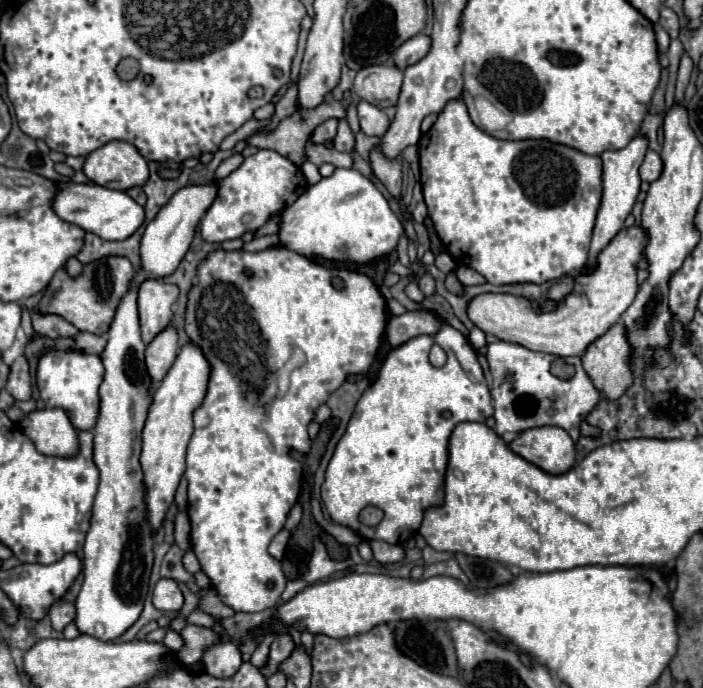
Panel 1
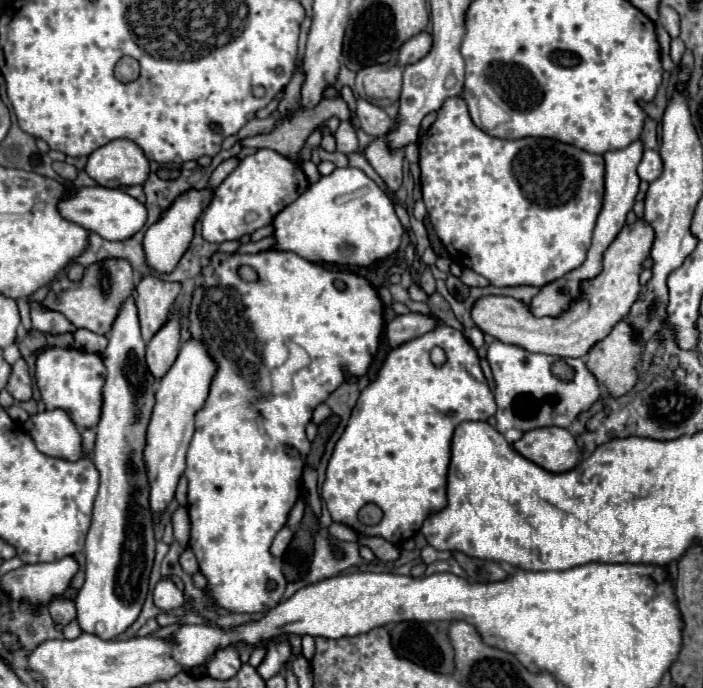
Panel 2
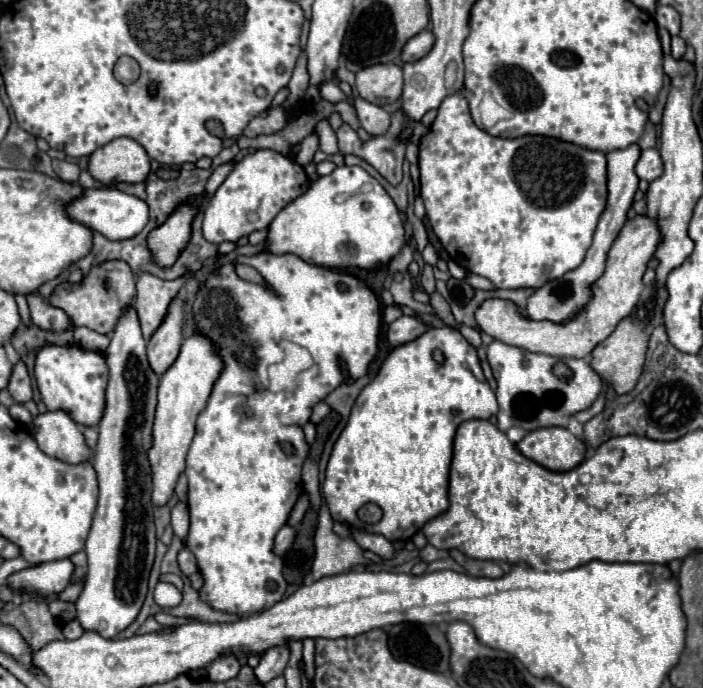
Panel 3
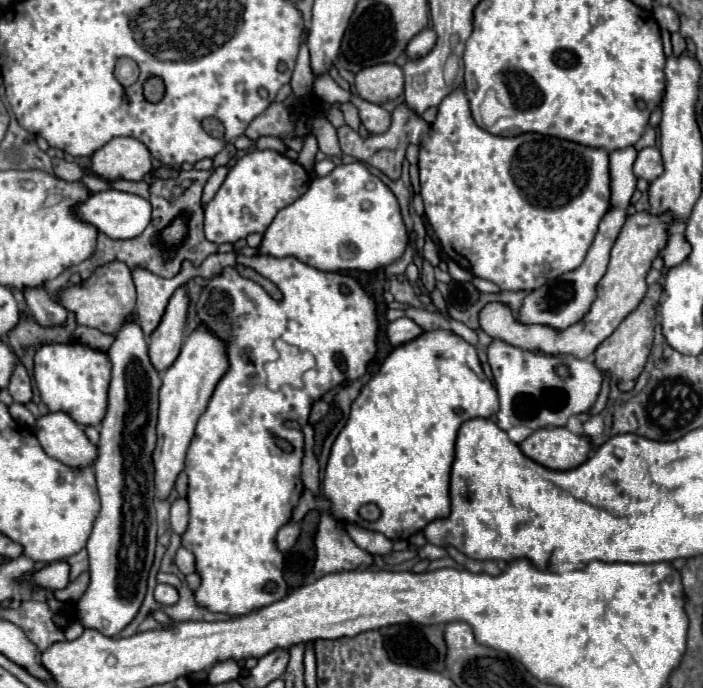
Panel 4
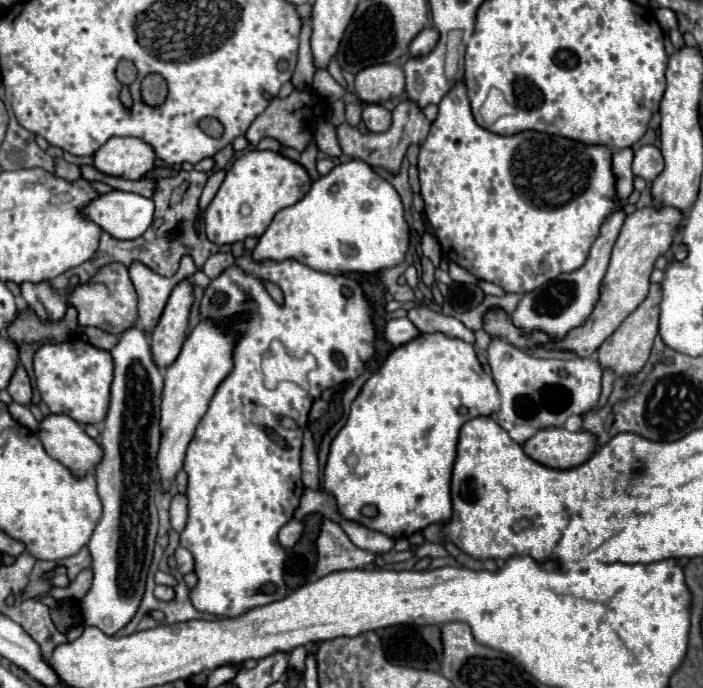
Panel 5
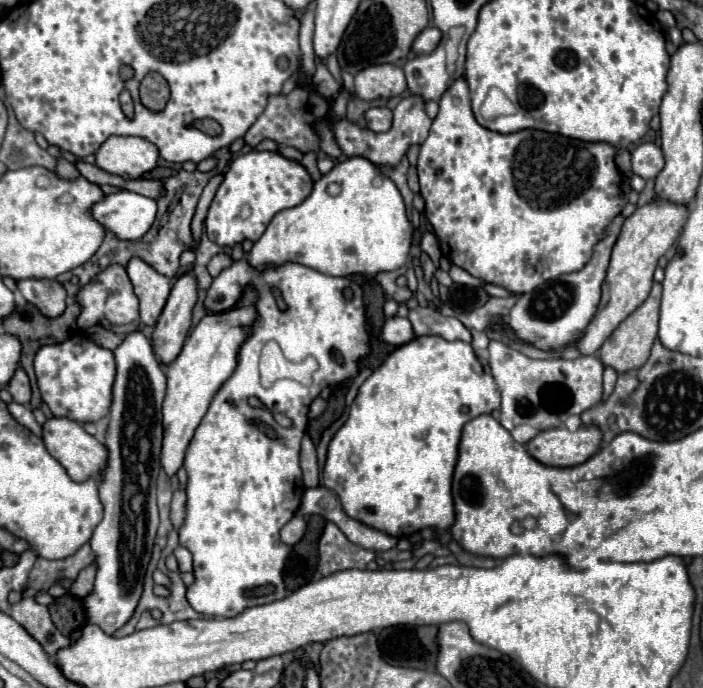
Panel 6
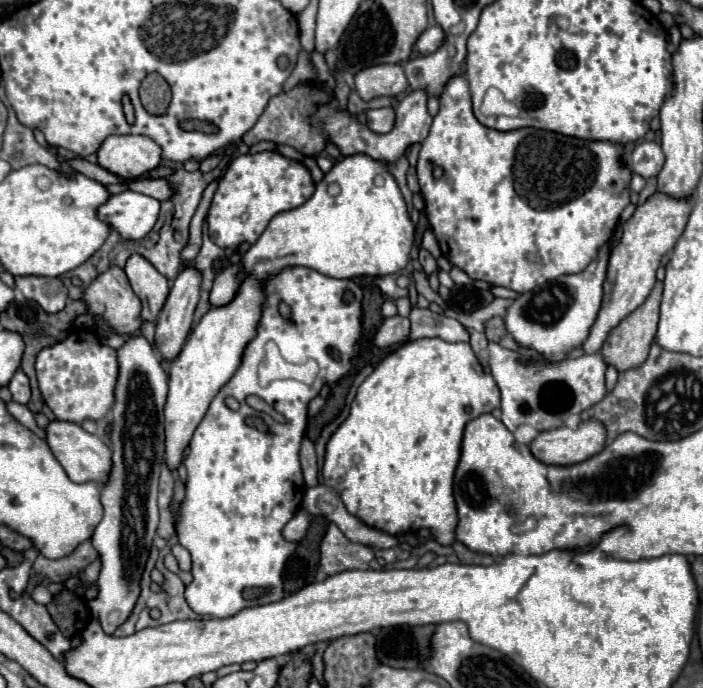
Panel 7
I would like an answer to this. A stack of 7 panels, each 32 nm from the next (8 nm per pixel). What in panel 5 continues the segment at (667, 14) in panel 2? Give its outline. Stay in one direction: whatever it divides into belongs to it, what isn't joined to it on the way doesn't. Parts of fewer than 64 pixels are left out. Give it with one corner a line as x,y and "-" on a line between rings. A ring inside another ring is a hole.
654,8
654,16
660,22
662,30
676,30
678,28
678,18
670,8

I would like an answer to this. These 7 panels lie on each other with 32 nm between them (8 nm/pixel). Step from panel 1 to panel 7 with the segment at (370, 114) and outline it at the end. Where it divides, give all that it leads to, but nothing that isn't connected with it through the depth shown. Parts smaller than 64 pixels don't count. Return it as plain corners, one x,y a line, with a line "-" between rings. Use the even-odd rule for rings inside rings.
378,108
378,110
368,110
368,128
376,134
384,134
392,128
394,124
394,110
392,108

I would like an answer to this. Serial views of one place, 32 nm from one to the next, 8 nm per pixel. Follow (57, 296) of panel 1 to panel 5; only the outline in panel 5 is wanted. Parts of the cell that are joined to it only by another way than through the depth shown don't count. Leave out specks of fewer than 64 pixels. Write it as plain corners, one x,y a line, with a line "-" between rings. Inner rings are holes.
112,262
104,268
100,268
86,284
80,284
66,292
68,306
74,306
78,310
78,324
80,326
94,326
110,334
120,334
124,328
130,328
138,320
136,312
136,290
132,286
128,266
120,262

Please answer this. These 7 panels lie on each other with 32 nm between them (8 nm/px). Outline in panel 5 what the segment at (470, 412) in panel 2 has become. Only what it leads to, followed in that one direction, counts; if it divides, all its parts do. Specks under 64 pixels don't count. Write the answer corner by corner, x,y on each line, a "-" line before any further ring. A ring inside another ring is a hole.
432,332
432,334
420,334
416,340
410,340
408,344
398,346
388,358
386,362
378,368
378,372
374,372
370,376
370,380
362,386
358,398
352,402
352,412
350,418
346,422
346,426
338,432
338,436
334,438
332,446
330,446
330,454
328,454
328,462
324,468
324,492
332,494
336,498
338,504
338,514
346,520
354,520
370,530
378,530
390,538
408,538
414,532
424,530
428,524
434,522
448,522
452,516
452,502
450,502
450,476
452,476
452,466
454,466
454,458
456,458
456,442
458,442
458,432
462,428
464,422
476,418
476,416
490,416
494,412
498,412
500,408
500,396
496,390
494,380
490,375
486,374
478,358
476,358
476,350
472,344
460,340
460,338
450,338
442,332
-
364,504
374,504
378,508
378,516
376,518
364,518
360,514

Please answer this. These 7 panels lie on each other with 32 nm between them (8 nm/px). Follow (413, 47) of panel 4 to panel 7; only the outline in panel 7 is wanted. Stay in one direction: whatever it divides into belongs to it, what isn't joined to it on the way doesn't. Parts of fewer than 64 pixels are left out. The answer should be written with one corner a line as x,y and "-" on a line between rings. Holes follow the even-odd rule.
440,26
426,28
422,36
416,40
414,50
418,50
418,54
432,54
442,44
442,40
444,40
444,32

